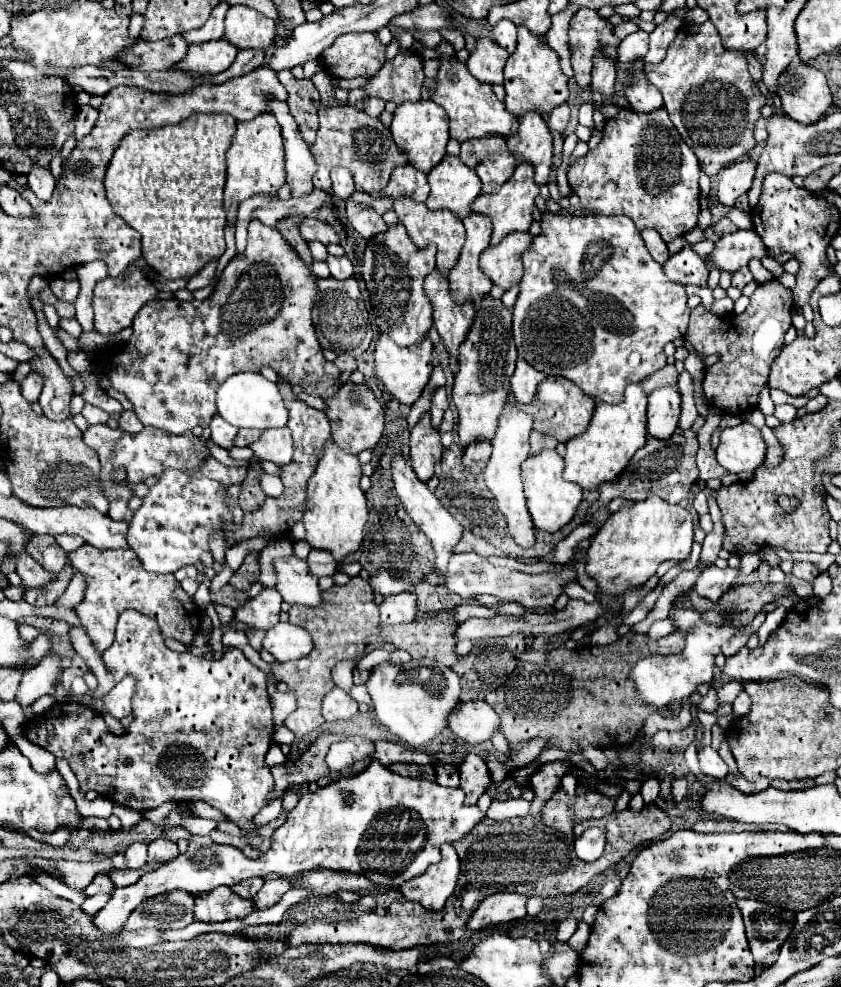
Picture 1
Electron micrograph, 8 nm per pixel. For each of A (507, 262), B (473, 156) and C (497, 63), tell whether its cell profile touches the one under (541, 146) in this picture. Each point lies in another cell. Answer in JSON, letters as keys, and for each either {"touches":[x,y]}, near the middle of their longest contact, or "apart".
{"A":"apart","B":{"touches":[511,152]},"C":"apart"}

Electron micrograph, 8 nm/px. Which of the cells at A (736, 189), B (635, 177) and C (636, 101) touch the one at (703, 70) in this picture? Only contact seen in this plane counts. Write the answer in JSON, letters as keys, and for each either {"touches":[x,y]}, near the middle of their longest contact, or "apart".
{"A":{"touches":[733,162]},"B":{"touches":[682,138]},"C":{"touches":[653,85]}}

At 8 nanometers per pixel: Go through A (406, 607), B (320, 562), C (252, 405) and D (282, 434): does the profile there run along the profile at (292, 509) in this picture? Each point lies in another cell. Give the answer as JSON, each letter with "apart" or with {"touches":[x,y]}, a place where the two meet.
{"A":"apart","B":"apart","C":{"touches":[284,403]},"D":{"touches":[293,446]}}

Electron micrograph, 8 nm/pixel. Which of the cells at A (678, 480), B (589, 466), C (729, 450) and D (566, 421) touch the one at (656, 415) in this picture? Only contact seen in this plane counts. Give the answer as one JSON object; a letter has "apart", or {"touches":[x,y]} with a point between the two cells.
{"A":{"touches":[662,438]},"B":{"touches":[646,414]},"C":"apart","D":"apart"}

